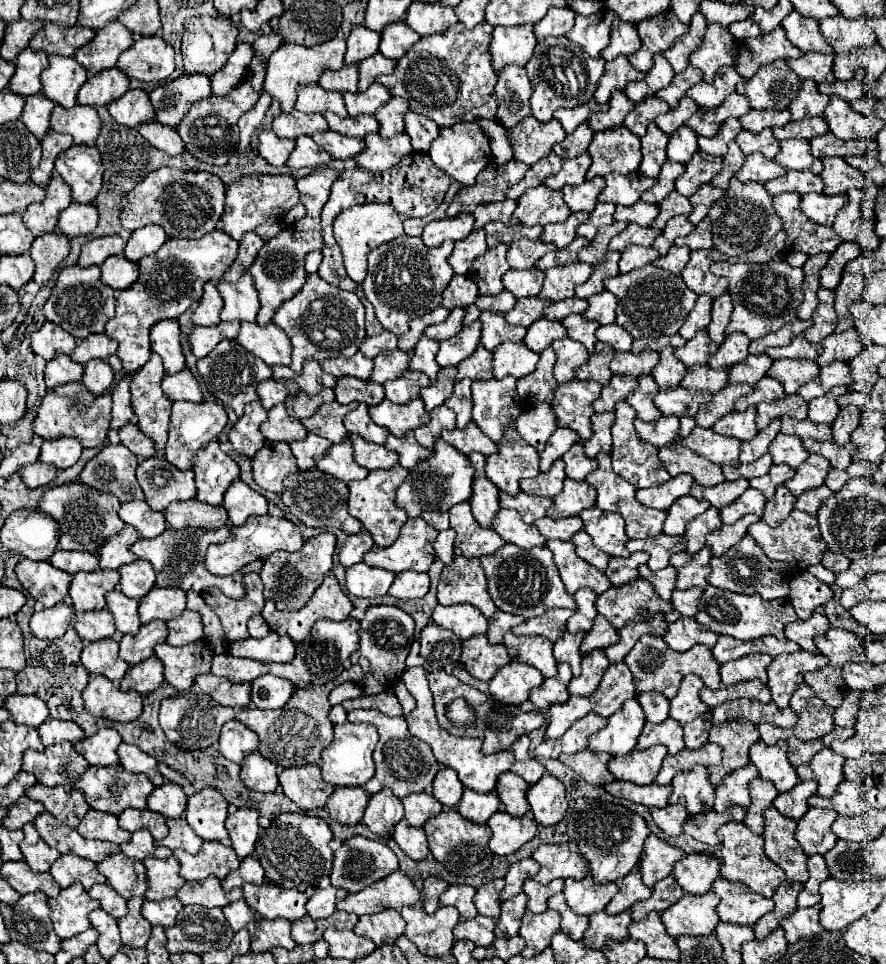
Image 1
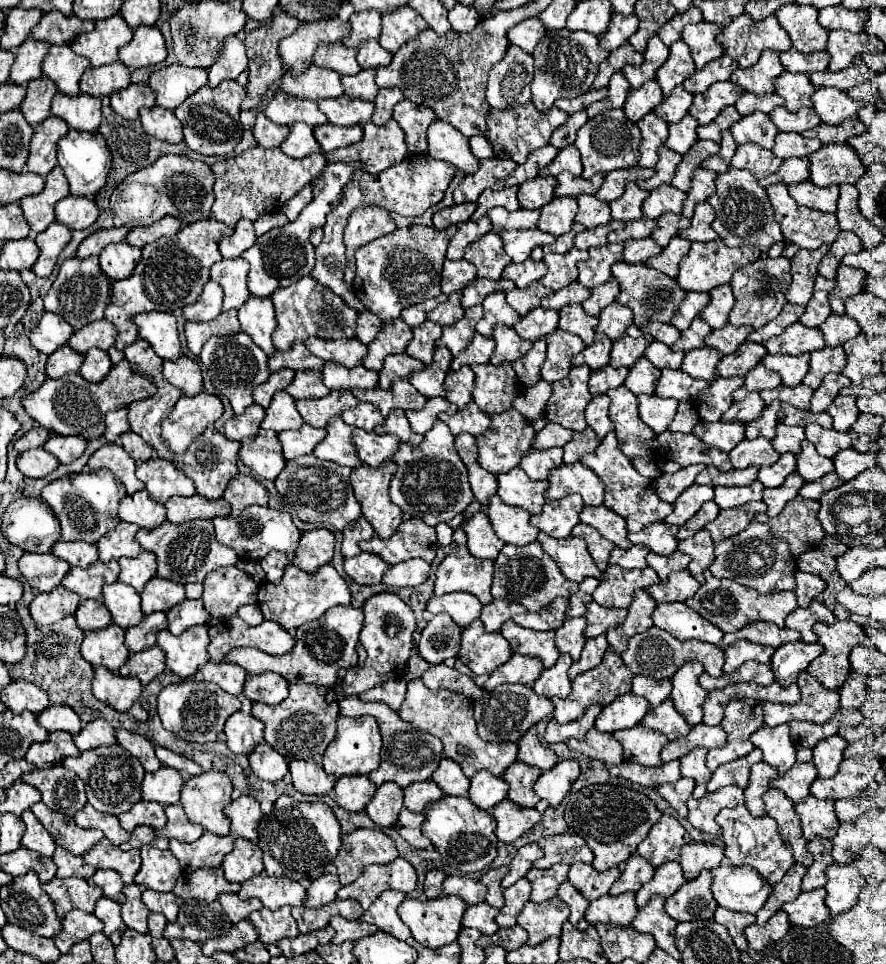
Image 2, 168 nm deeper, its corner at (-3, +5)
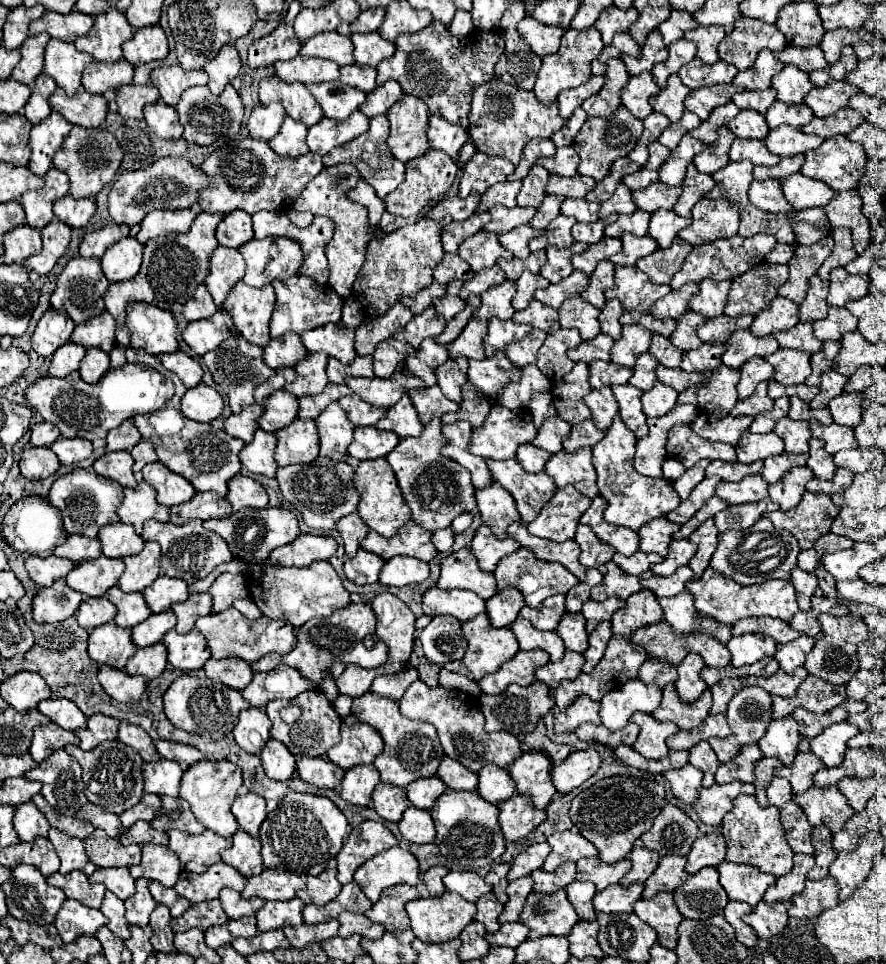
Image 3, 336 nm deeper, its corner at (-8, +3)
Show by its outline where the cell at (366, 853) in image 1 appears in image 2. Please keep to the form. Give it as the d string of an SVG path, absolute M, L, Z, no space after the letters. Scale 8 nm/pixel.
M354 829L342 837L340 853L334 859L342 885L350 885L364 867L372 863L390 863L398 857L394 841L378 829Z

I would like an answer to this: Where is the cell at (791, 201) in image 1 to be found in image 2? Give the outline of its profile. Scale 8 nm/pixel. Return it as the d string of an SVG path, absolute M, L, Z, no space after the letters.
M784 183L766 187L766 193L774 207L774 217L782 229L786 243L794 243L800 249L818 249L824 243L830 245L838 237L840 225L836 215L800 207L788 195Z

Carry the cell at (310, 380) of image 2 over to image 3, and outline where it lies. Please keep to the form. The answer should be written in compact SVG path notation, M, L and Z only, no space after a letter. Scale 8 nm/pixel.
M311 353L309 359L305 359L305 363L295 367L297 379L293 383L289 383L285 387L285 391L293 393L295 397L321 393L325 389L325 385L329 383L325 369L327 369L327 355L325 353Z

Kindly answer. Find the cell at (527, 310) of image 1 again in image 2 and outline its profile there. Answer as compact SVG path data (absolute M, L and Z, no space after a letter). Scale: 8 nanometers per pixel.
M532 283L524 289L512 289L506 293L508 305L518 313L518 315L526 315L530 309L540 305L540 299L550 295L550 289L546 289L540 283Z

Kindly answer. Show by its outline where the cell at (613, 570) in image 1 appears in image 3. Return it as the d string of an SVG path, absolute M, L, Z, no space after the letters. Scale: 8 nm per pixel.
M637 551L631 557L615 553L613 561L629 575L641 575L641 573L645 573L649 569L649 559L647 559L647 555L643 551Z

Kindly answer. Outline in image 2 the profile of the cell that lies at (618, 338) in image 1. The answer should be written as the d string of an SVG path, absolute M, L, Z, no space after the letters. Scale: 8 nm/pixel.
M612 303L606 309L602 309L602 313L598 315L596 333L604 333L614 341L626 335L626 327L630 323L632 323L632 311L626 309L624 305Z

